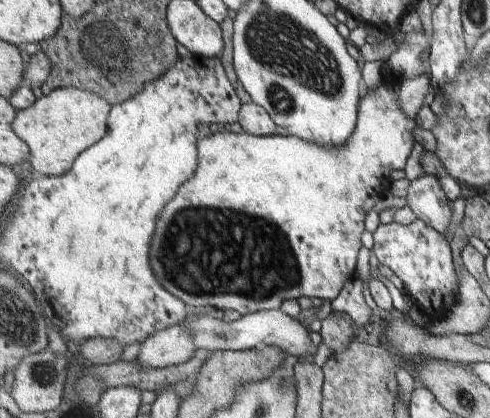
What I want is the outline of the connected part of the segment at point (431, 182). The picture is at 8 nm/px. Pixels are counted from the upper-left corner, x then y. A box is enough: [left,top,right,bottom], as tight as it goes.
[405,173,451,235]

